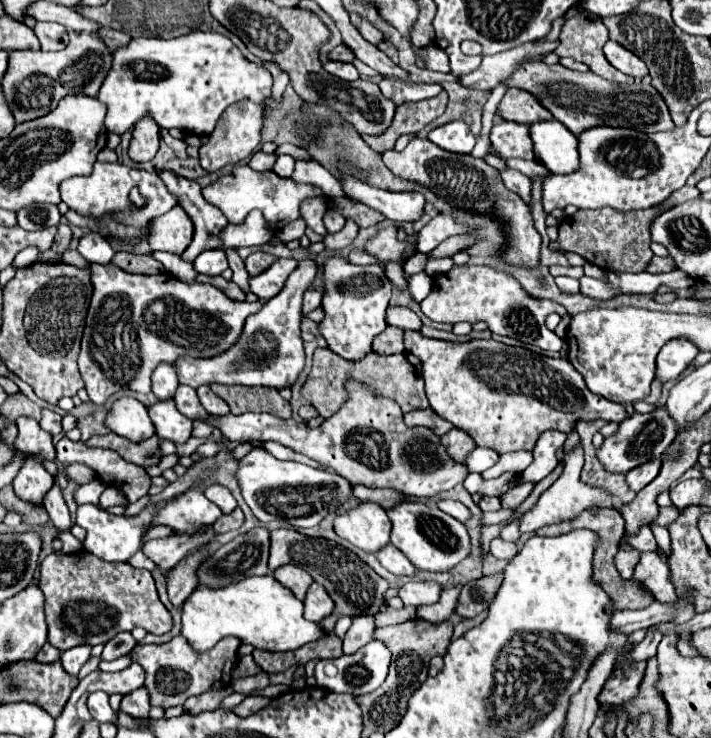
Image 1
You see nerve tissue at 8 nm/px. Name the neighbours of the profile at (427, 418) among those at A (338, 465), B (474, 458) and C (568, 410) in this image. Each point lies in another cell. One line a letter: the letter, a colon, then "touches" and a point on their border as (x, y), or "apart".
A: touches (420, 425)
B: apart
C: touches (440, 416)

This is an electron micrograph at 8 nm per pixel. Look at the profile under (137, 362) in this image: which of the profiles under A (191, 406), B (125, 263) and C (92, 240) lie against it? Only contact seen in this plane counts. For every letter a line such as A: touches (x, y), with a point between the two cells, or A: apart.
A: apart
B: touches (134, 273)
C: touches (100, 263)

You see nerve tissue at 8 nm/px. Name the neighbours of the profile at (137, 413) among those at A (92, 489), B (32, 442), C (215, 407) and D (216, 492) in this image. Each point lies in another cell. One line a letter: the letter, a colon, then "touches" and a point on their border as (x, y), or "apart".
A: apart
B: apart
C: apart
D: apart

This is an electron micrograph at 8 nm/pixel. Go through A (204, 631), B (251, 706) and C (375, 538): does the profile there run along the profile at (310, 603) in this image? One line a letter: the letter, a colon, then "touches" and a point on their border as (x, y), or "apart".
A: touches (305, 617)
B: apart
C: apart

